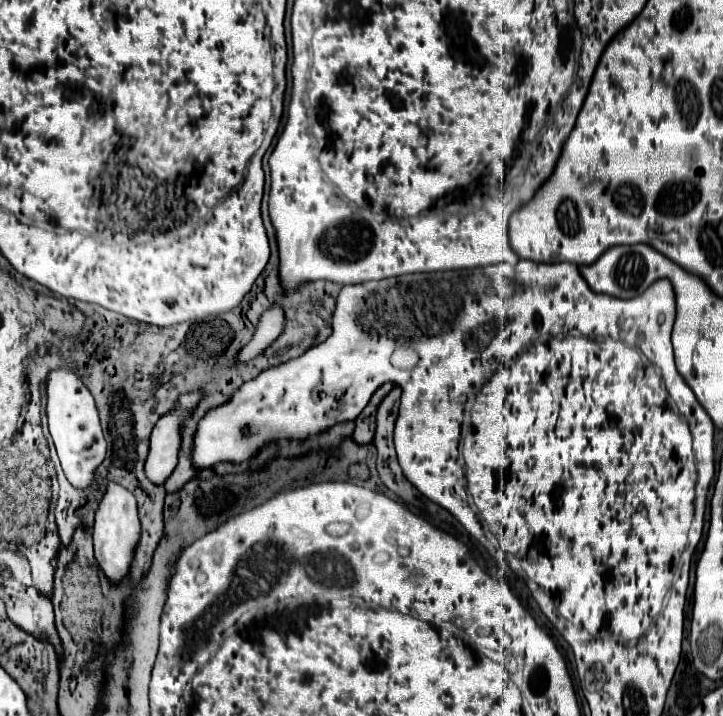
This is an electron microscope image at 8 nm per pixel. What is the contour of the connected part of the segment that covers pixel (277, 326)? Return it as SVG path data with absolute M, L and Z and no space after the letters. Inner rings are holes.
M270 304L270 308L262 312L252 338L238 352L238 356L236 356L238 364L246 364L246 362L254 360L256 356L260 356L284 332L284 322L286 322L286 316L284 316L282 306Z

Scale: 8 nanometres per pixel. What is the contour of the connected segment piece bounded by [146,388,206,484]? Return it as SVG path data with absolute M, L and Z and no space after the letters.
M202 388L180 394L170 412L166 412L164 418L156 422L150 438L150 454L146 460L146 476L152 482L164 484L176 468L178 452L182 446L182 426L186 418L192 416L194 408L204 400L204 396L206 390Z

